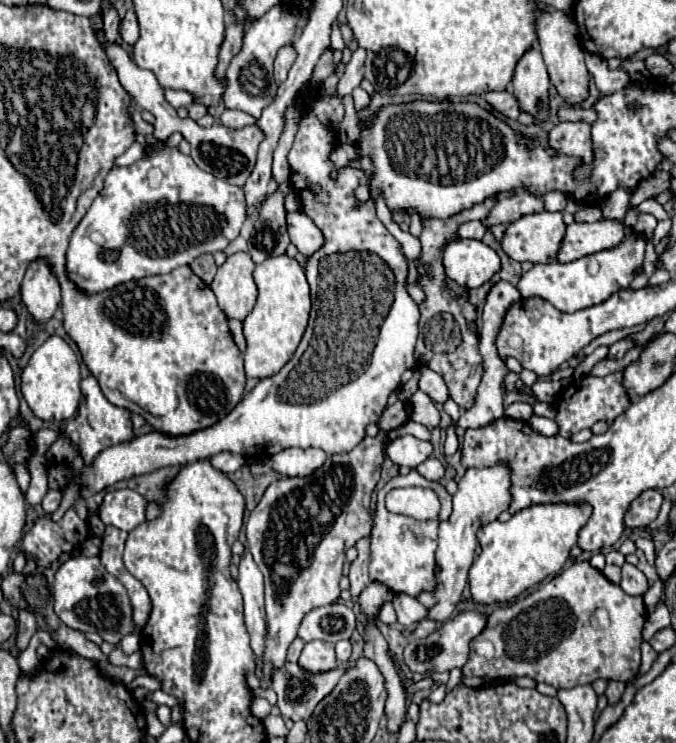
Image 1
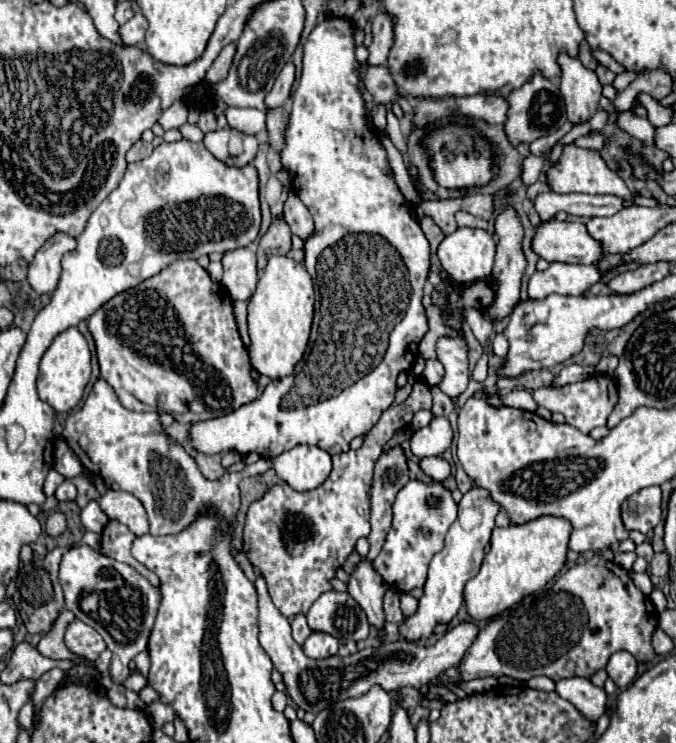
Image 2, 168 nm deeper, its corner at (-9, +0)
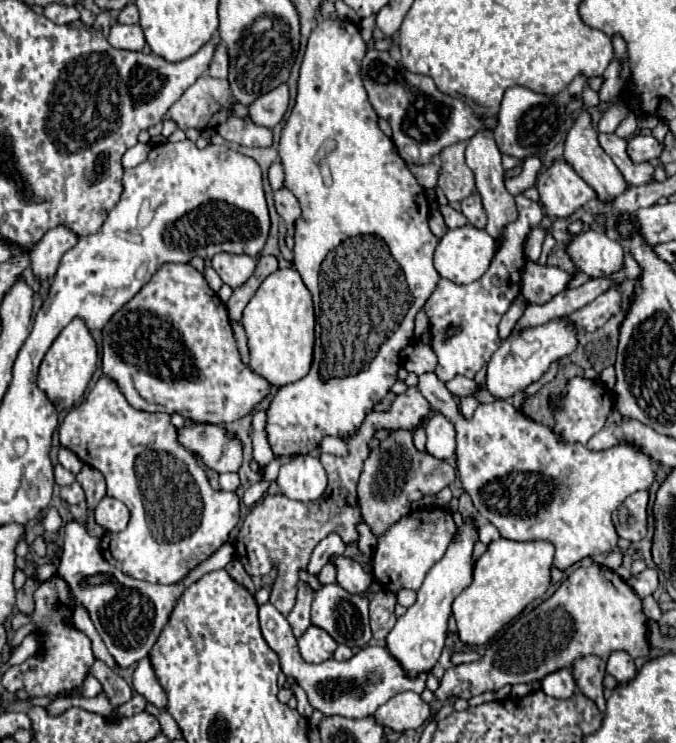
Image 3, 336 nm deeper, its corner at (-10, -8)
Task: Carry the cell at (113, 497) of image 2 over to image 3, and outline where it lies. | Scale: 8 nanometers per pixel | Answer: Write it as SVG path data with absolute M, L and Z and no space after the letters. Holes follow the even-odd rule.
M104 496L94 508L96 524L108 532L122 532L128 526L128 518L130 518L128 508L120 500L110 496Z

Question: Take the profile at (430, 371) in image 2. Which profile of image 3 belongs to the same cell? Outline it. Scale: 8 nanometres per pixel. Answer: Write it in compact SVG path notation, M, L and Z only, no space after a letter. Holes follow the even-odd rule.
M422 340L412 342L406 348L402 348L400 358L402 358L402 366L408 372L414 372L414 374L434 372L434 364L436 364L434 350L428 344L424 344Z

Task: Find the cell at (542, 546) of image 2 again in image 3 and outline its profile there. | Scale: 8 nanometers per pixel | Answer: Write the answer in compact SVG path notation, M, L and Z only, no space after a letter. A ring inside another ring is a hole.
M506 538L490 542L486 552L474 558L472 584L466 586L452 604L460 642L472 648L488 644L532 600L542 598L550 586L552 558L554 546L550 542L514 542Z

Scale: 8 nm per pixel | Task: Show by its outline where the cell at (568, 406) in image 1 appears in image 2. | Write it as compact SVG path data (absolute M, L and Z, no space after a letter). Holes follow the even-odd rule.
M591 376L587 380L575 382L575 384L567 384L561 388L555 386L545 386L533 392L533 398L539 406L551 410L551 412L561 412L567 420L567 424L571 424L573 428L577 428L583 434L589 434L593 428L597 426L605 426L607 416L611 414L611 410L615 408L619 394L617 394L617 384L613 378L609 376Z

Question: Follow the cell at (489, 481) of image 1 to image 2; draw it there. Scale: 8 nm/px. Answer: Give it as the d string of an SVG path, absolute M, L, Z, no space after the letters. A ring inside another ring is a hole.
M473 486L469 492L463 494L459 502L459 516L451 524L447 536L445 536L445 548L437 552L429 564L429 576L425 584L425 594L419 600L419 610L417 614L405 618L401 624L401 634L407 640L425 640L433 634L433 628L437 624L449 624L453 616L457 616L459 608L463 606L463 590L465 584L479 572L483 556L485 556L485 546L489 544L491 532L495 528L495 516L499 514L501 506L489 496L489 490L481 486Z

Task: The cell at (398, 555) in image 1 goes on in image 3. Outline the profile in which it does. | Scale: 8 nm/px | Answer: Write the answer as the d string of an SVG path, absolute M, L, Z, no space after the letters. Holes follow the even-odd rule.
M440 508L414 512L398 520L382 536L378 536L378 544L372 554L372 572L380 582L380 586L394 594L402 588L418 590L428 570L444 556L450 540L454 538L454 532L456 532L456 526L454 526L452 514Z

